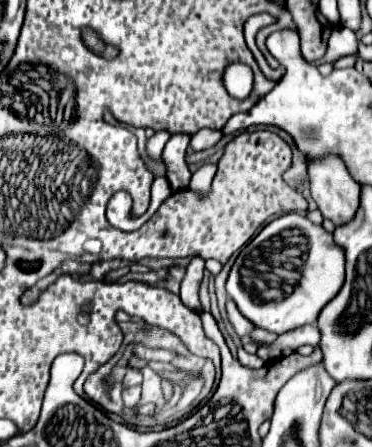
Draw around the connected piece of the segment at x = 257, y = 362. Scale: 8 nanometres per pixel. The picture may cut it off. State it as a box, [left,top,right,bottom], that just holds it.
[237,347,263,368]

